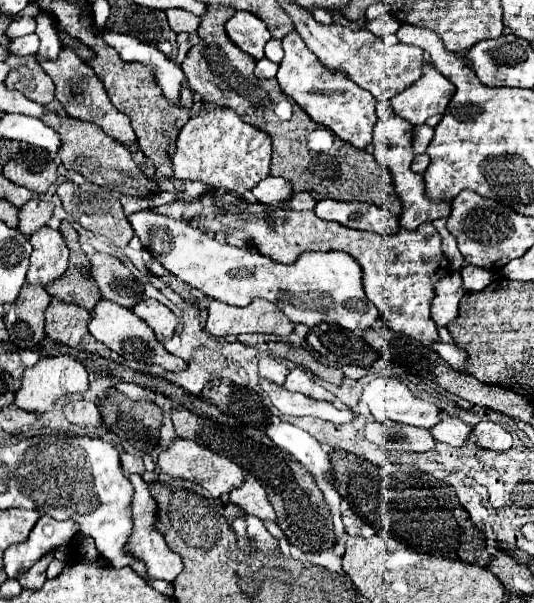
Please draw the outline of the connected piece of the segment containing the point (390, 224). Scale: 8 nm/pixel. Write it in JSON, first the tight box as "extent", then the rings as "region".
{"extent":[314,200,400,236],"region":[[[320,200],[314,210],[322,220],[334,220],[346,228],[354,230],[372,230],[384,236],[396,234],[400,222],[388,210],[374,204],[342,204],[336,200]]]}

